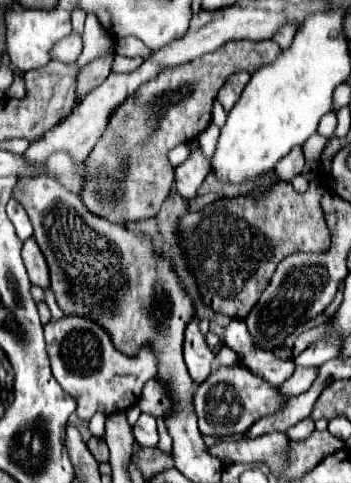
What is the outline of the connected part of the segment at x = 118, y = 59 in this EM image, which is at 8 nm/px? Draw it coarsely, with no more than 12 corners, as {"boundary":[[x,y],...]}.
{"boundary":[[114,55],[112,71],[132,73],[142,65],[142,57]]}

